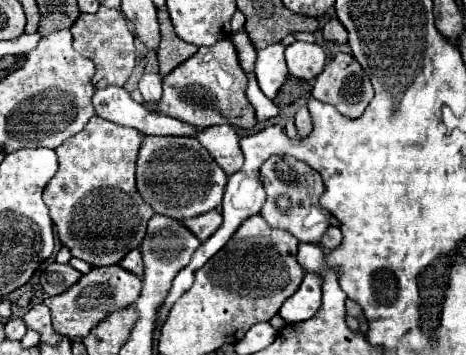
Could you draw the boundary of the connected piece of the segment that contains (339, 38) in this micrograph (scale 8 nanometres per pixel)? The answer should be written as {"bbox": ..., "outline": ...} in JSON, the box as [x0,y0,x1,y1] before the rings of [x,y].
{"bbox":[321,18,347,44],"outline":[[[331,18],[329,22],[325,22],[325,26],[321,30],[323,30],[325,40],[331,40],[335,44],[347,44],[347,30],[337,18]]]}

